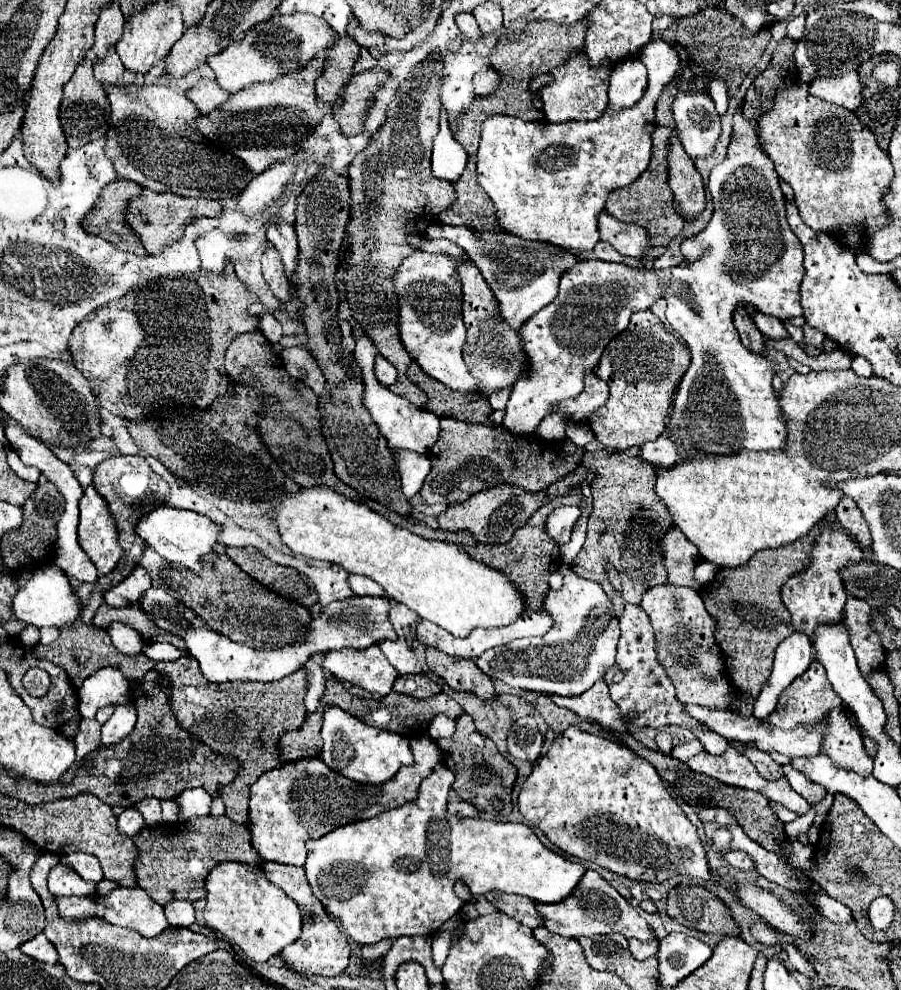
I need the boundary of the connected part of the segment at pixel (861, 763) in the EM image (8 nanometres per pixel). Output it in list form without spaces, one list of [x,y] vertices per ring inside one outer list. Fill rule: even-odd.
[[[841,707],[827,713],[827,729],[829,733],[821,749],[827,751],[841,767],[847,767],[859,775],[869,775],[873,769],[873,759],[863,751],[861,733],[851,725]]]

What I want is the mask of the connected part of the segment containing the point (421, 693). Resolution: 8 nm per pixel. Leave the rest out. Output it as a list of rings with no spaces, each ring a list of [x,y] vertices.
[[[423,673],[413,675],[411,679],[415,681],[415,691],[411,693],[411,697],[415,697],[415,699],[427,699],[427,697],[433,697],[433,695],[437,695],[441,691],[441,685],[427,679]]]

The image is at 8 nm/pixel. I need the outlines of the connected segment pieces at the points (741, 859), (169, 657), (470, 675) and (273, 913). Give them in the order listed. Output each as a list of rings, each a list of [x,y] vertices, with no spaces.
[[[725,851],[725,861],[737,869],[753,869],[753,861],[745,851]]]
[[[147,643],[143,653],[153,661],[175,661],[181,655],[187,655],[187,651],[181,651],[171,643]]]
[[[429,647],[427,665],[455,691],[469,691],[483,701],[491,701],[495,697],[493,679],[485,675],[473,661],[451,659],[451,655],[441,655],[439,651]]]
[[[219,863],[213,867],[205,879],[207,889],[207,905],[203,909],[203,917],[209,929],[223,933],[229,941],[237,943],[243,953],[249,955],[255,963],[265,963],[281,947],[293,943],[301,931],[301,915],[295,903],[287,899],[279,887],[267,881],[261,867],[245,865],[245,863]]]

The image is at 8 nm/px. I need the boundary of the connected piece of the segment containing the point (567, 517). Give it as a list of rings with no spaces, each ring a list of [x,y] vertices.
[[[557,507],[545,521],[545,531],[549,533],[549,537],[557,543],[563,545],[569,541],[571,531],[575,521],[579,519],[581,509],[579,507]]]

